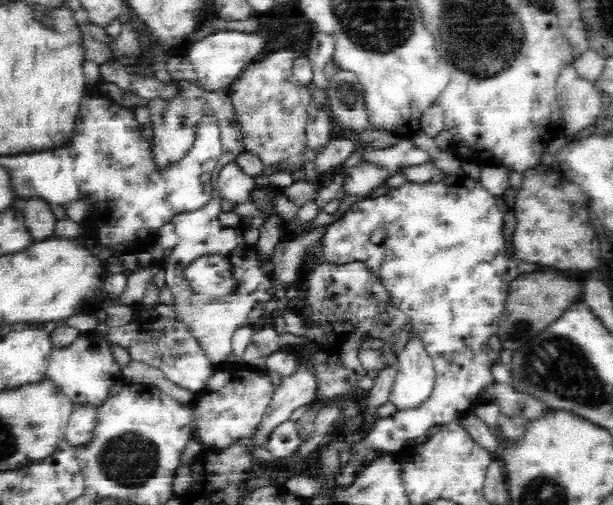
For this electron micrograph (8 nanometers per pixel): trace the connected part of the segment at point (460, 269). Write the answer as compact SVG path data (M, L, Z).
M467 177L445 178L439 182L425 184L405 182L402 187L389 189L387 195L355 201L335 221L321 223L321 225L315 225L313 220L301 221L301 217L299 217L301 205L293 202L287 195L277 193L275 202L277 202L277 212L284 224L295 227L293 229L295 237L282 238L281 242L307 237L313 231L319 233L319 239L315 239L304 249L303 261L307 261L305 267L309 267L308 273L319 265L343 267L343 265L361 261L381 282L393 305L397 305L396 308L400 309L401 313L409 319L414 337L422 345L426 355L430 357L436 375L433 391L425 403L415 409L397 411L395 415L391 415L387 419L377 418L375 420L367 437L357 442L355 449L351 451L353 465L349 465L347 469L344 469L343 466L343 471L339 471L341 475L338 473L334 476L335 481L343 486L350 484L360 472L359 467L367 463L364 456L367 449L395 454L401 448L408 447L411 443L426 437L430 427L456 421L461 414L469 412L471 406L479 406L484 402L498 405L495 429L501 439L501 448L517 449L525 443L529 421L503 412L503 408L499 404L499 396L489 392L493 385L497 385L495 376L493 376L493 367L501 364L501 353L503 353L503 344L498 332L499 321L506 306L509 285L513 280L521 275L527 275L527 273L547 272L549 269L552 271L555 269L544 265L539 265L539 269L527 267L527 264L507 257L502 227L503 215L510 208L505 204L503 196L494 196L477 180Z

